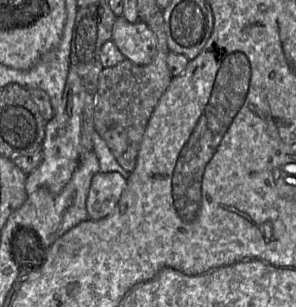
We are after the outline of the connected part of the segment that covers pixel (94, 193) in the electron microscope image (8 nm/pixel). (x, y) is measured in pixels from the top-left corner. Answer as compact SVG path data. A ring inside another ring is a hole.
M98 172L92 178L86 208L88 219L100 220L110 215L126 188L127 180L118 172Z

